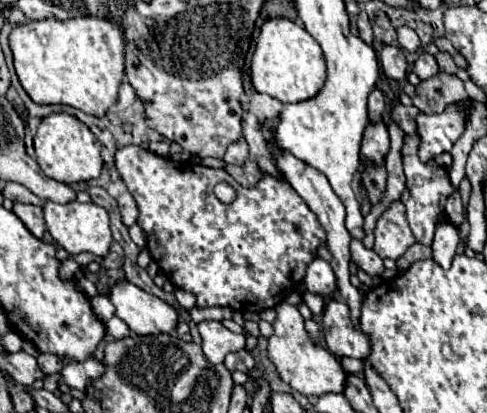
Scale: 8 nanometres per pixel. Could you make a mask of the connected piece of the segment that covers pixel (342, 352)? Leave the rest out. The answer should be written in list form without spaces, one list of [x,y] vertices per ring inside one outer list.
[[[332,300],[324,308],[322,332],[328,350],[336,358],[368,358],[372,352],[372,344],[368,334],[364,334],[350,318],[348,304],[344,300]]]

